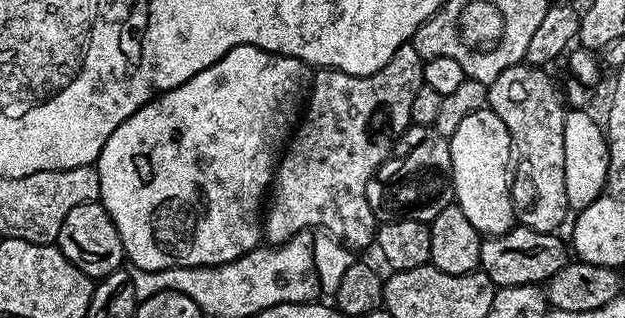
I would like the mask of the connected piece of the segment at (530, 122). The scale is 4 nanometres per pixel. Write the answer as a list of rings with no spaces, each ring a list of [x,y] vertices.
[[[524,62],[503,70],[503,74],[499,74],[499,78],[495,78],[489,85],[487,107],[501,119],[503,126],[507,126],[516,155],[521,155],[521,160],[525,163],[525,176],[533,191],[533,205],[522,216],[520,213],[520,223],[531,230],[556,233],[557,227],[571,216],[567,202],[563,150],[563,126],[567,108],[558,85],[556,88],[552,78],[545,72],[548,71],[544,67]]]

